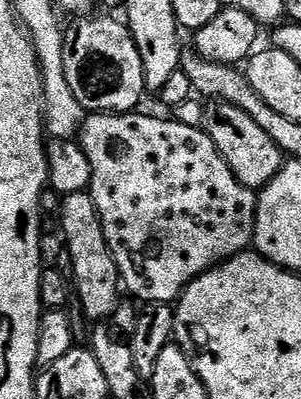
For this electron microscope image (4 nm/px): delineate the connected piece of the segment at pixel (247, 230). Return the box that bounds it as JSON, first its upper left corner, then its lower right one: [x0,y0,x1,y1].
[78,112,258,304]

